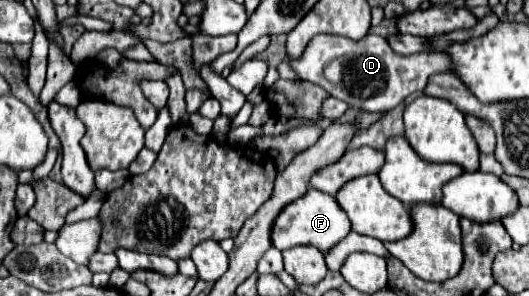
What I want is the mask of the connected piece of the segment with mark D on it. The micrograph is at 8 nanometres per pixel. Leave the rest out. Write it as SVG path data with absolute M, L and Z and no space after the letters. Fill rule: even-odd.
M319 34L307 44L307 48L299 58L285 56L283 62L287 62L299 78L319 84L331 96L345 100L351 108L367 110L367 112L389 110L399 102L403 102L409 94L421 92L427 86L431 74L451 70L451 62L447 54L399 56L397 52L391 50L385 38L375 34L367 34L361 40Z

